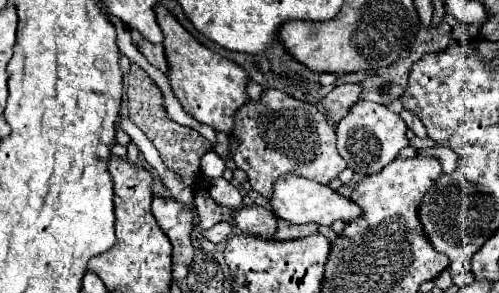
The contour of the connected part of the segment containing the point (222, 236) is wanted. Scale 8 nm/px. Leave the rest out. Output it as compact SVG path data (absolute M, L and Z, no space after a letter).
M219 222L217 226L205 230L203 236L205 236L207 240L219 244L219 242L223 242L223 240L227 240L227 238L231 236L231 224L227 224L227 222Z

